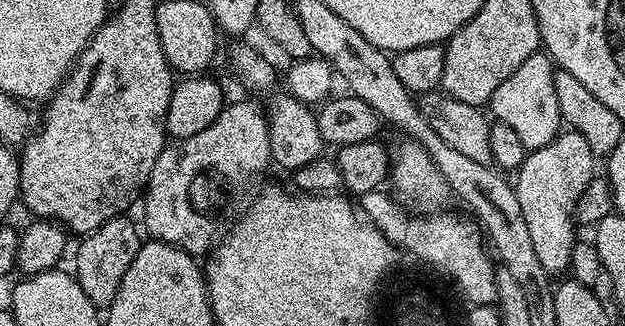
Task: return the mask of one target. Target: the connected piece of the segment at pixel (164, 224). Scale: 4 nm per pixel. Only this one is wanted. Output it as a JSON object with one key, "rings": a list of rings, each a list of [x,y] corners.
{"rings":[[[253,101],[226,104],[217,116],[217,121],[211,123],[211,127],[203,127],[199,135],[166,144],[159,159],[155,159],[155,171],[151,171],[149,184],[143,190],[144,232],[154,241],[166,241],[167,244],[185,249],[194,255],[205,252],[208,254],[221,240],[234,218],[242,212],[257,173],[270,168],[270,165],[269,123],[263,109]]]}

